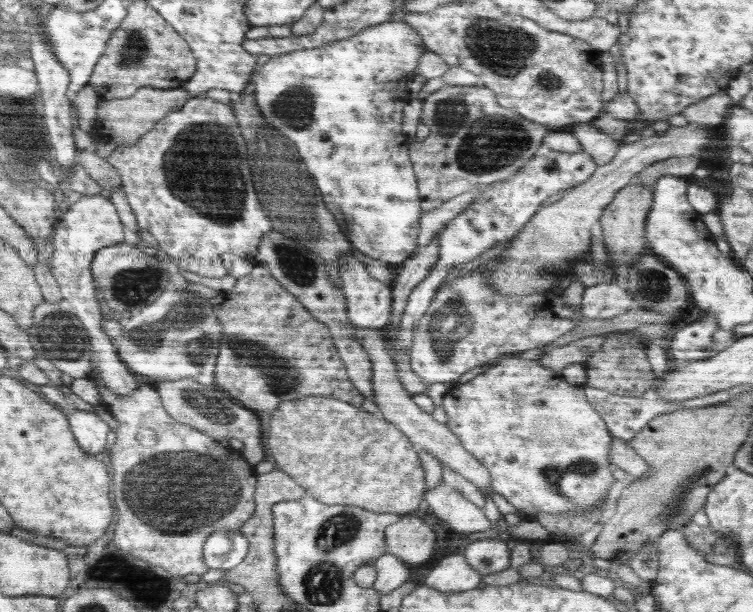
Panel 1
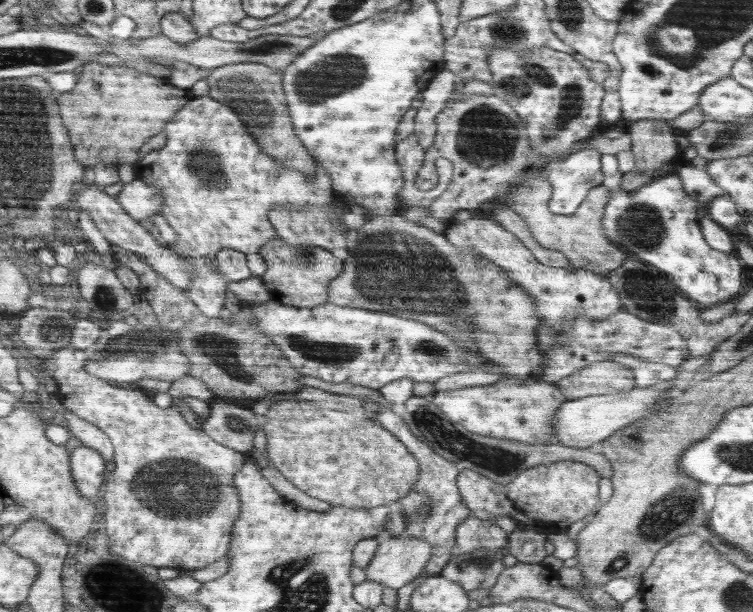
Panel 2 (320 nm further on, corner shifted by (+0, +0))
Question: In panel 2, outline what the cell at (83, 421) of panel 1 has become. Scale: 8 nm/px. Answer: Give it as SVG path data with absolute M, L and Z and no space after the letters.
M82 444L72 452L71 464L79 492L88 500L97 499L107 479L103 454Z

